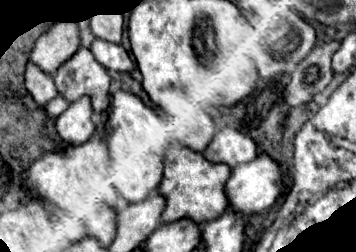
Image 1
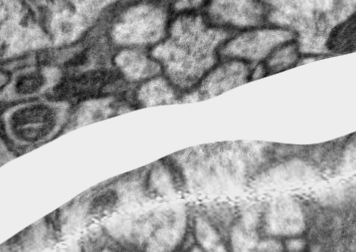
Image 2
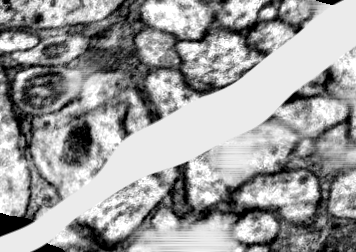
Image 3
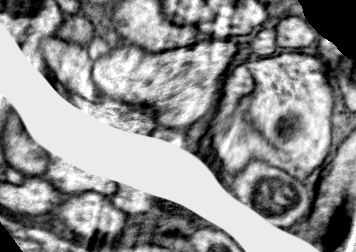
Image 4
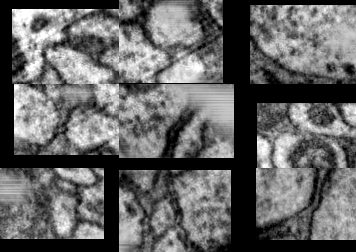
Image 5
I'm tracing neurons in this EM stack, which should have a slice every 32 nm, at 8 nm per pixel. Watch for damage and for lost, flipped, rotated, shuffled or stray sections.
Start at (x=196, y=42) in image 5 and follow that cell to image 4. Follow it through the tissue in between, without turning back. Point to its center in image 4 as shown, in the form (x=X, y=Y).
(x=88, y=212)

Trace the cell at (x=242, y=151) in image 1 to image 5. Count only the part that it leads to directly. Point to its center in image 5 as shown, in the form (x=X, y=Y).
(x=185, y=70)

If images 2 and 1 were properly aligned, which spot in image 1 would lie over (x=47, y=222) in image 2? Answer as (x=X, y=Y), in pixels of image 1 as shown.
(x=252, y=9)

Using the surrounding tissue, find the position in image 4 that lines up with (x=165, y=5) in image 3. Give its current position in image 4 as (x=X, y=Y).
(x=102, y=227)

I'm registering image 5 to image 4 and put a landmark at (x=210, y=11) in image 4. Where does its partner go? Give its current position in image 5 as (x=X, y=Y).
(x=95, y=185)

